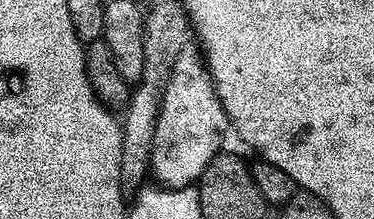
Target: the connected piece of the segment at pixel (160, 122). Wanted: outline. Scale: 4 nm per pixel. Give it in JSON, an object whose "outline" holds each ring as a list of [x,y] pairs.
{"outline":[[[192,45],[184,47],[160,94],[160,112],[152,137],[151,174],[154,179],[156,175],[161,183],[159,186],[164,189],[183,189],[199,184],[206,165],[221,154],[224,134],[229,131],[228,115],[216,96],[216,87],[201,52]]]}

